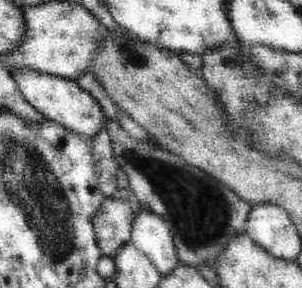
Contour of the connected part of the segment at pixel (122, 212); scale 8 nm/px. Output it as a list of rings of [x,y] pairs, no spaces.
[[[105,197],[101,212],[94,222],[96,239],[103,257],[114,258],[130,242],[133,211],[128,201]]]

